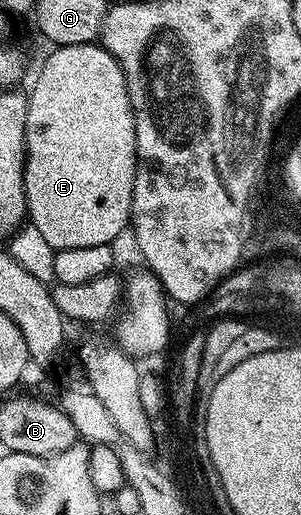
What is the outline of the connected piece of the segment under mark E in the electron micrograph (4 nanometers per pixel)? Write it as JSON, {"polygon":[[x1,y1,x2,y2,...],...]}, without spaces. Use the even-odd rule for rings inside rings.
{"polygon":[[95,42,95,43,93,43,93,44,77,44,77,45,76,45,76,46,58,46,58,47,55,47,55,48,54,48,54,49,53,49,53,51,54,51,54,53,52,53,52,54,51,54,51,56,50,56,50,57,48,57,48,58,47,58,47,60,46,60,46,61,44,61,44,62,43,62,43,64,42,64,42,69,40,69,40,70,39,70,39,72,38,72,38,77,36,77,36,78,35,78,35,80,34,80,34,85,32,85,32,86,31,86,31,88,28,88,28,95,27,95,27,98,26,98,26,169,25,169,25,170,24,170,24,194,25,194,25,195,26,195,26,215,27,215,27,217,28,217,28,220,29,220,29,223,30,223,30,224,31,224,31,225,32,225,32,226,33,226,33,227,34,227,34,228,35,228,35,229,36,229,36,230,40,230,40,235,42,235,42,236,43,236,43,237,44,237,44,239,45,239,45,240,47,240,47,241,48,241,48,246,52,246,52,247,53,247,53,248,54,248,54,249,56,249,56,250,57,250,57,249,59,249,59,248,75,248,75,247,76,247,76,246,104,246,104,245,105,245,105,244,109,244,109,245,113,245,113,244,114,244,114,243,115,243,115,241,114,241,114,239,116,239,116,238,117,238,117,236,118,236,118,235,120,235,120,234,121,234,121,232,122,232,122,231,124,231,124,230,125,230,125,231,127,231,127,228,128,228,128,225,129,225,129,223,130,223,130,211,131,211,131,210,132,210,132,186,133,186,133,185,134,185,134,183,135,183,135,182,136,182,136,122,135,122,135,121,134,121,134,111,133,111,133,110,132,110,132,102,131,102,131,101,130,101,130,99,129,99,129,98,128,98,128,86,127,86,127,85,126,85,126,79,125,79,125,78,124,78,124,70,120,70,120,62,116,62,116,58,112,58,112,54,108,54,108,50,107,50,107,49,106,49,106,48,103,48,103,47,102,47,102,45,101,45,101,43,98,43,98,42]]}

